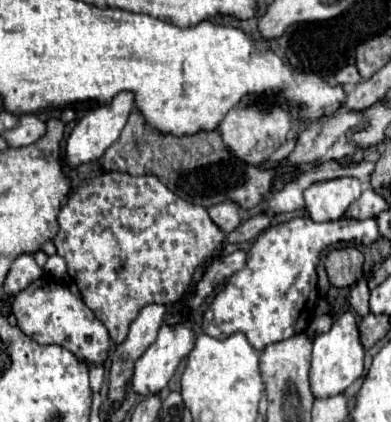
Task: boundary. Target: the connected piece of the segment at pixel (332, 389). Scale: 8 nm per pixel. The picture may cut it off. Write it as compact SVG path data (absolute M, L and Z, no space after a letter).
M352 313L340 315L328 333L320 333L314 339L312 363L310 363L310 391L314 397L332 397L342 393L364 373L364 347L360 343L358 325Z

